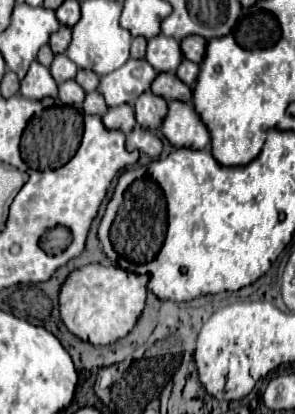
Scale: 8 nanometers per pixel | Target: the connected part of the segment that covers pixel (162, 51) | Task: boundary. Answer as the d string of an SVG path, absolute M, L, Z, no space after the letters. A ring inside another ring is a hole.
M156 35L148 39L148 51L146 51L146 61L160 73L174 73L176 67L182 63L182 51L180 51L180 41L166 37L166 35Z

